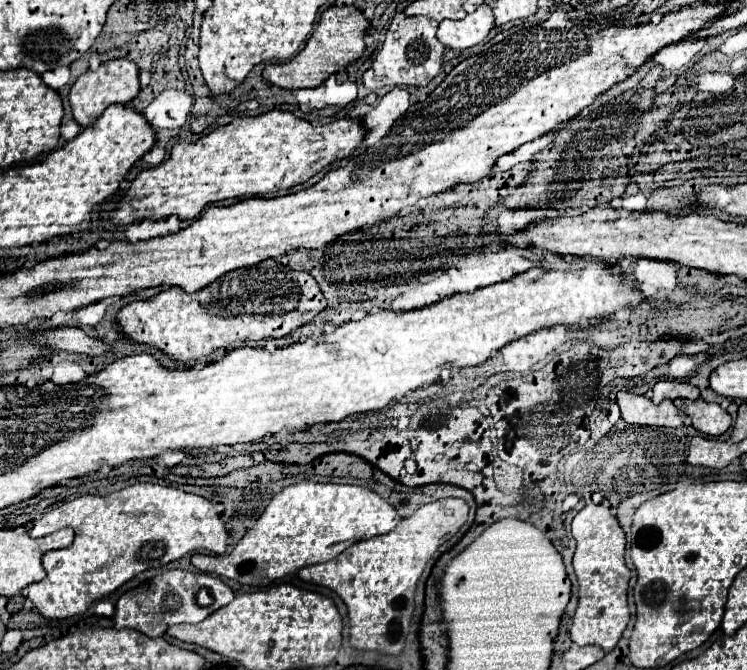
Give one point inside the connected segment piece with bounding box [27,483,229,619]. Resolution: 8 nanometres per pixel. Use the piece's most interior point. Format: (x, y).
(143, 526)

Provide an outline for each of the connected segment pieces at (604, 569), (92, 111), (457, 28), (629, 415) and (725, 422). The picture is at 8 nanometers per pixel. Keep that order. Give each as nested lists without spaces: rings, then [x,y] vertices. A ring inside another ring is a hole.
[[[587,503],[573,519],[573,539],[577,541],[573,569],[579,581],[579,605],[569,633],[577,645],[599,645],[609,653],[629,625],[627,587],[631,571],[625,565],[625,531],[609,507]]]
[[[127,59],[107,61],[107,63],[99,65],[97,71],[87,71],[73,83],[73,87],[69,91],[69,103],[71,103],[73,119],[83,129],[91,127],[109,105],[115,105],[115,103],[125,105],[125,103],[133,101],[137,97],[137,93],[139,93],[139,69]]]
[[[479,5],[473,13],[469,13],[465,19],[451,21],[443,19],[439,23],[437,39],[451,49],[467,49],[477,43],[481,43],[489,31],[495,27],[493,23],[493,13],[489,5]]]
[[[627,391],[617,393],[617,405],[621,407],[621,419],[631,425],[655,425],[655,427],[679,427],[683,417],[671,399],[653,405],[645,395],[635,395]]]
[[[677,399],[675,405],[691,417],[693,427],[701,433],[717,437],[717,435],[723,435],[731,427],[729,413],[723,411],[717,403],[707,403],[703,399],[695,399],[695,401]]]

